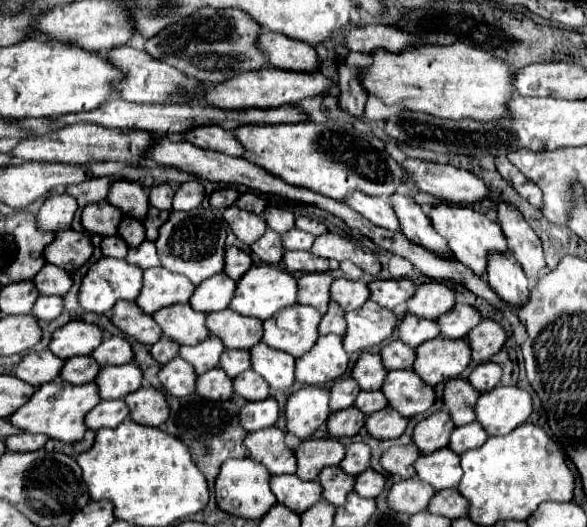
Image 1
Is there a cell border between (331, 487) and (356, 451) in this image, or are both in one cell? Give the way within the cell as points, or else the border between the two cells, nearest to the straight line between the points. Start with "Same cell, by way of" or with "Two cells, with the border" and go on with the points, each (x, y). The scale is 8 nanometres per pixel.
Two cells, with the border (338, 465), (340, 467), (340, 470), (343, 470), (347, 475), (355, 477)

